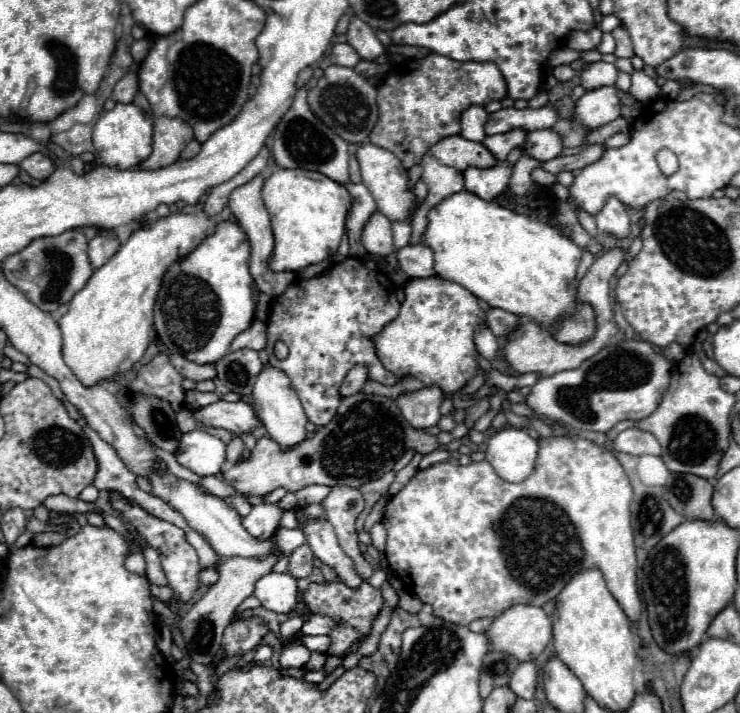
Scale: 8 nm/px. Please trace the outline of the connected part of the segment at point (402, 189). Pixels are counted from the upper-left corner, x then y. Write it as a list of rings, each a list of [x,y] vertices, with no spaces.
[[[372,142],[362,144],[356,150],[356,160],[360,164],[360,174],[362,174],[362,184],[374,194],[374,200],[378,204],[378,210],[392,222],[396,220],[406,220],[412,216],[412,204],[414,204],[414,194],[408,190],[408,172],[396,160],[396,156]]]

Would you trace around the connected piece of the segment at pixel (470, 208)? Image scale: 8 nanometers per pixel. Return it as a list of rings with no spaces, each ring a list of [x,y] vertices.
[[[462,190],[428,210],[428,226],[420,242],[434,252],[434,270],[440,278],[464,286],[492,308],[508,310],[520,318],[526,316],[528,320],[536,320],[540,326],[552,326],[552,322],[566,312],[566,318],[562,318],[556,334],[560,342],[580,344],[594,336],[594,312],[586,304],[578,304],[576,288],[572,288],[582,250],[570,238],[560,236],[550,224],[516,214],[504,206],[498,206],[496,202],[486,202],[480,196]]]

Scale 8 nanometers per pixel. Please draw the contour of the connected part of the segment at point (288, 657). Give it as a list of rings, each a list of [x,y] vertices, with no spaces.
[[[298,638],[284,644],[282,656],[280,656],[282,668],[302,668],[308,660],[310,660],[310,650]]]

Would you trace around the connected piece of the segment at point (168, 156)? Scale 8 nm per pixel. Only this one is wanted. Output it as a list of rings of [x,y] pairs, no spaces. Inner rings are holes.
[[[156,118],[152,154],[138,168],[162,168],[180,158],[180,152],[194,140],[194,130],[180,118]]]

